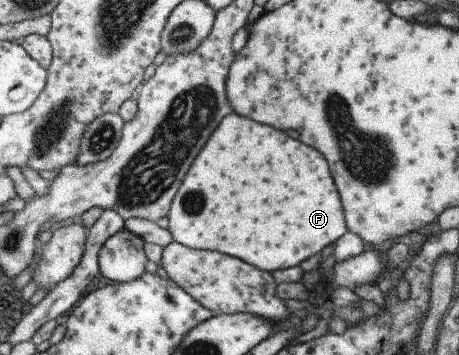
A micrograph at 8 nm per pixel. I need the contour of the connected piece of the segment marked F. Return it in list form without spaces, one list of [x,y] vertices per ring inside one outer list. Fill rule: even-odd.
[[[230,113],[228,117],[224,117],[223,119],[224,121],[220,121],[219,124],[220,129],[216,129],[212,133],[212,138],[196,159],[195,164],[192,165],[190,172],[184,179],[182,187],[180,187],[178,195],[176,195],[171,213],[168,215],[168,229],[172,233],[175,241],[193,249],[218,251],[223,255],[225,254],[235,259],[240,259],[240,261],[244,261],[244,263],[248,263],[248,265],[252,265],[256,269],[270,273],[300,265],[302,261],[321,252],[324,247],[330,245],[330,243],[335,243],[344,235],[347,230],[344,222],[342,203],[340,203],[338,191],[334,189],[334,181],[332,181],[332,177],[328,173],[326,159],[320,157],[320,153],[316,149],[310,149],[308,145],[302,145],[296,139],[290,139],[281,130],[262,123],[255,123],[236,113]]]

